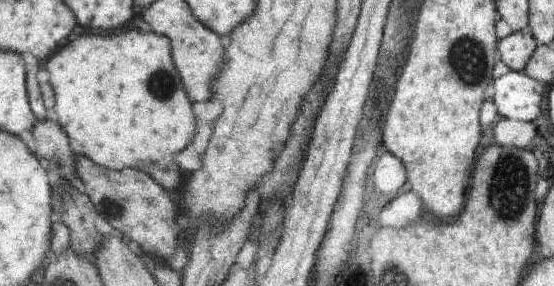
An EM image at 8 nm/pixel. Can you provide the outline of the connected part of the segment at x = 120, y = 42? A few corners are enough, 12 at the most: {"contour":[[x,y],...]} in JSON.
{"contour":[[166,36],[46,61],[54,119],[106,169],[166,167],[194,114]]}

